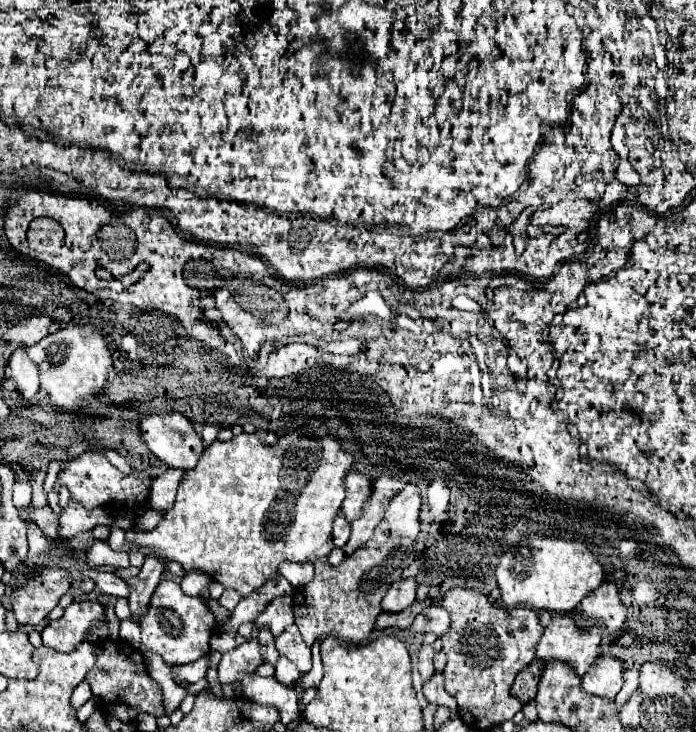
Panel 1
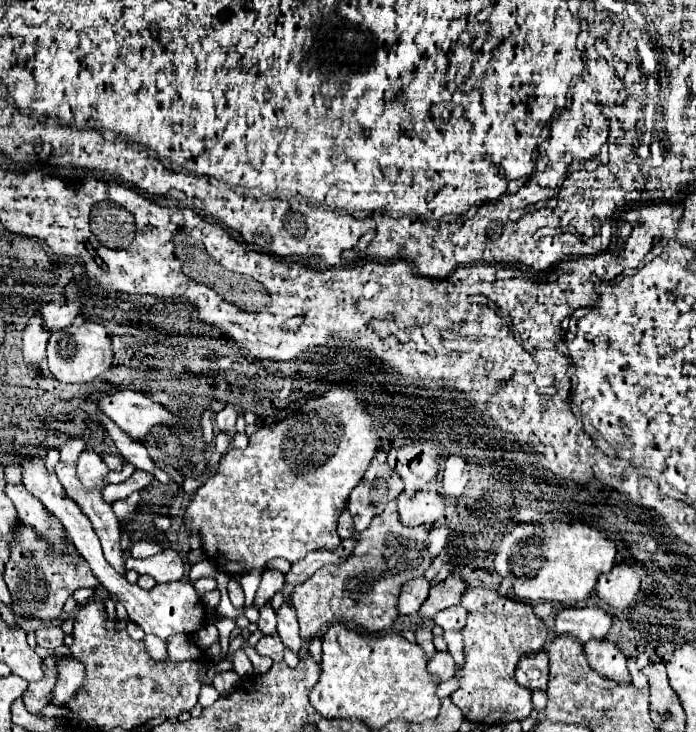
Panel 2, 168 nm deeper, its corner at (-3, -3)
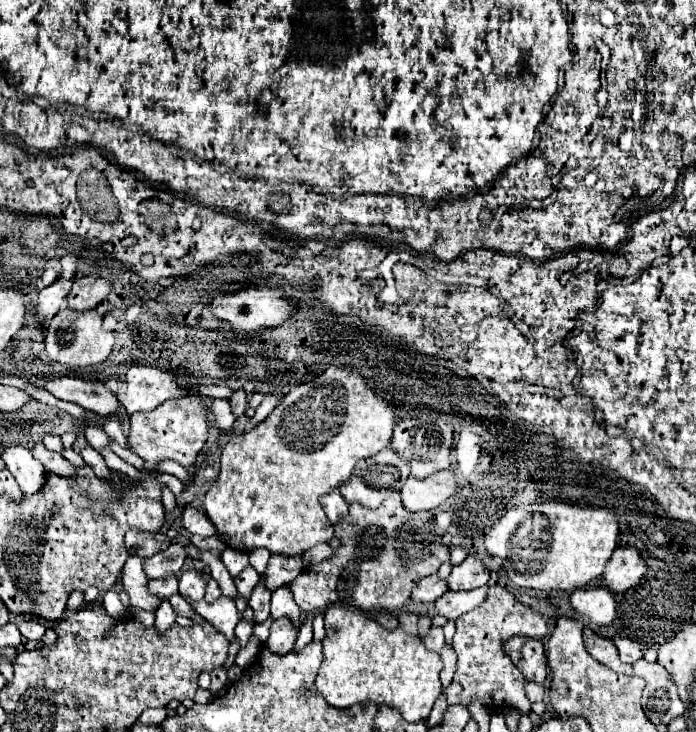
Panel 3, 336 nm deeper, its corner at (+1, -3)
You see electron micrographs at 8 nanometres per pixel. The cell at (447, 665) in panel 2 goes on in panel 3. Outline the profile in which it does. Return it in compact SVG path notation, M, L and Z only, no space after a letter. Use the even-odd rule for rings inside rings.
M433 626L433 628L431 628L431 632L429 632L429 634L423 638L423 642L425 642L425 648L427 648L427 650L441 654L441 650L443 650L443 646L445 646L443 628L439 628L439 626Z

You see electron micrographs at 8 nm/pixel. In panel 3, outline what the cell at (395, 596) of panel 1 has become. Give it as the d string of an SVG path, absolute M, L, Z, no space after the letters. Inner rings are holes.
M431 574L423 580L419 580L419 584L415 584L413 592L411 592L411 600L413 602L433 602L439 596L443 596L447 592L447 582L441 580L437 574Z

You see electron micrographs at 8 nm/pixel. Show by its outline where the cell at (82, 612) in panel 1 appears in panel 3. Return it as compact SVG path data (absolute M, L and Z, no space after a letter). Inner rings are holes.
M25 620L25 622L19 622L19 632L27 638L27 640L41 640L45 636L45 630L47 626L43 622L37 622L37 620Z

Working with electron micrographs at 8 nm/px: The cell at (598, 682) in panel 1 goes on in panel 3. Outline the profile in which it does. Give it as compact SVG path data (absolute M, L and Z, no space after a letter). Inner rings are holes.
M585 626L583 630L583 640L585 640L585 648L587 652L601 664L605 664L607 668L619 672L619 674L631 674L631 664L623 664L619 660L617 648L613 644L611 638L603 638L599 634L595 634L589 626Z

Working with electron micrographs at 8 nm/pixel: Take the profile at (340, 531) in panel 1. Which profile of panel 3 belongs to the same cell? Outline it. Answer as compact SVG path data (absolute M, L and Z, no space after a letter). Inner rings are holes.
M333 490L327 496L321 496L321 506L323 506L327 518L331 520L331 524L337 524L337 520L343 520L349 512L349 504L343 500L339 490Z

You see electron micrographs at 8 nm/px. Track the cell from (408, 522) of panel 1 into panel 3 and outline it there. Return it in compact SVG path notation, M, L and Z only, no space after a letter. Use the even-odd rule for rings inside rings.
M441 470L423 480L411 476L401 488L401 502L409 512L435 510L443 504L443 498L449 498L449 494L453 494L457 486L453 480L455 476L449 476L449 470Z

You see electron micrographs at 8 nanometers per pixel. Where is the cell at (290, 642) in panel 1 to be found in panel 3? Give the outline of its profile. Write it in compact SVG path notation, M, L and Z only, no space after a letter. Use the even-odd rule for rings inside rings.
M281 586L273 592L273 598L271 598L271 618L273 620L281 620L281 618L287 618L291 620L295 626L299 622L303 622L301 618L301 610L297 608L293 596L291 596L291 590L287 586Z

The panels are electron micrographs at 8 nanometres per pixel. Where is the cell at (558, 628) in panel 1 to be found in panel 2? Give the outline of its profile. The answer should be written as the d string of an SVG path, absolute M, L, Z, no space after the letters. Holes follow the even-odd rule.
M567 606L555 620L555 634L575 632L575 638L587 644L589 638L603 640L611 628L611 620L613 616L601 606Z

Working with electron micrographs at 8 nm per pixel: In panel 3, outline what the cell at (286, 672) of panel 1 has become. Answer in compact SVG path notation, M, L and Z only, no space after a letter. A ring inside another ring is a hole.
M307 620L303 626L301 626L301 630L299 630L299 636L297 636L297 640L295 640L295 644L293 644L293 650L301 650L305 644L309 644L313 640L313 628L311 628L311 622Z

